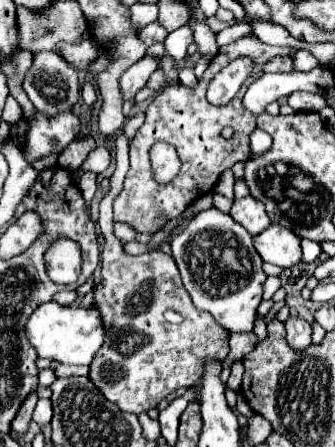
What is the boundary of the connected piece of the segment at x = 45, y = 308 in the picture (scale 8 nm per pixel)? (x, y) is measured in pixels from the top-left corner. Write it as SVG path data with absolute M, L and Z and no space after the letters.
M55 301L43 303L33 311L27 323L27 335L39 357L49 357L57 363L67 365L89 365L95 353L105 343L105 325L103 319L93 305L69 305L63 307Z

